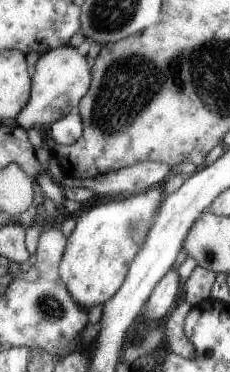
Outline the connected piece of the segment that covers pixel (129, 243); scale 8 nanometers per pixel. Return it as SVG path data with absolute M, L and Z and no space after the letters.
M158 185L137 195L94 204L76 218L76 226L66 241L59 266L59 275L73 299L81 307L86 307L89 310L95 304L106 302L124 284L130 263L146 242L147 232L158 214L162 204L162 193L161 185Z

